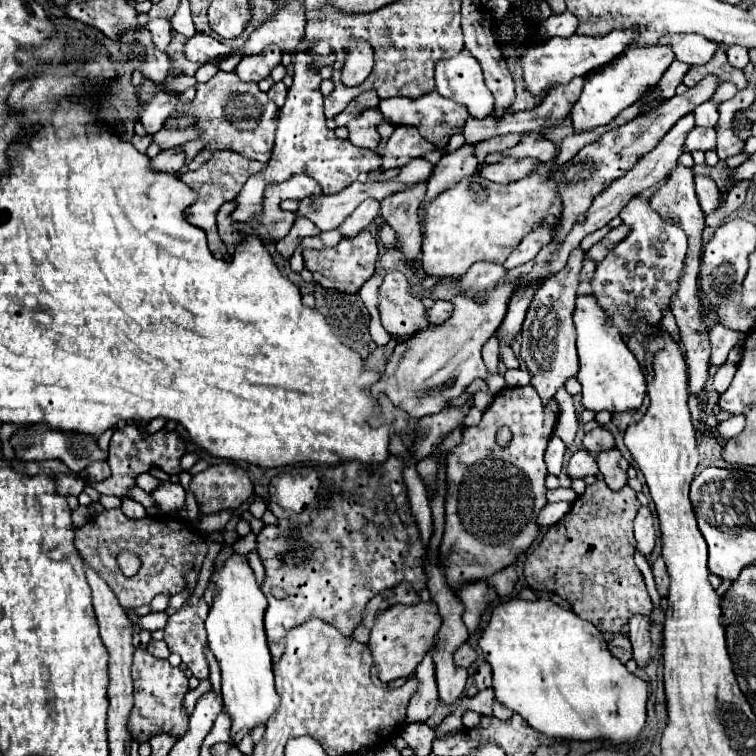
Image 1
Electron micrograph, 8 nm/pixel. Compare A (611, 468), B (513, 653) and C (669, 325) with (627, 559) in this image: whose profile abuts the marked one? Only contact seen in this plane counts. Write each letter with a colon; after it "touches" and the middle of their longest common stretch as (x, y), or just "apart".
A: touches (611, 489)
B: touches (586, 620)
C: apart

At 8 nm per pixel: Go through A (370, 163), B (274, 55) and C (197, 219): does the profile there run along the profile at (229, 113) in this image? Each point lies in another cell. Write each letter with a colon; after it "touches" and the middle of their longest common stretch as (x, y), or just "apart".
A: touches (274, 136)
B: touches (242, 78)
C: touches (229, 150)

